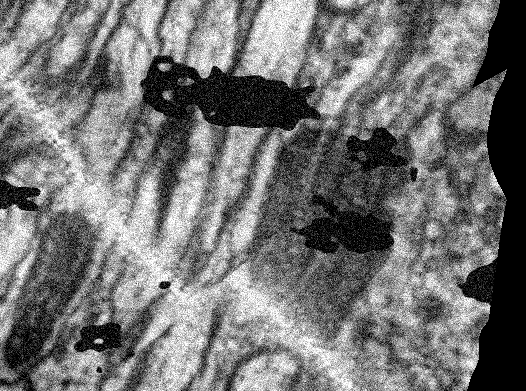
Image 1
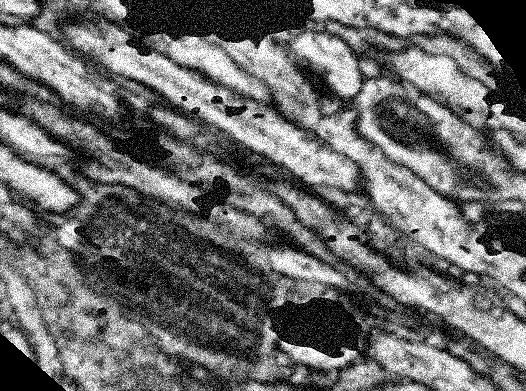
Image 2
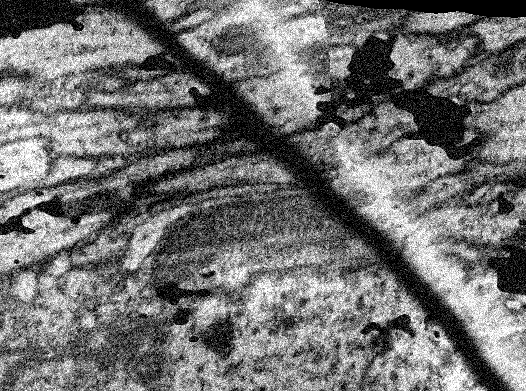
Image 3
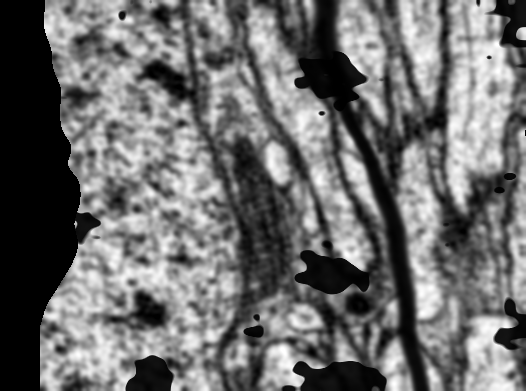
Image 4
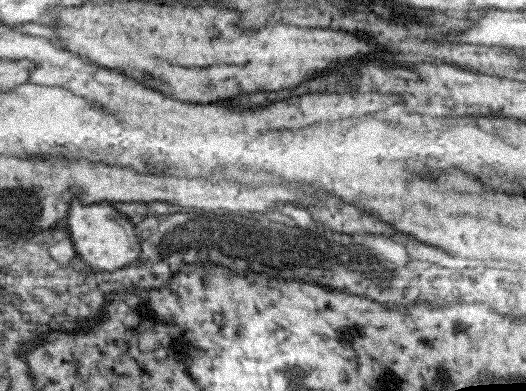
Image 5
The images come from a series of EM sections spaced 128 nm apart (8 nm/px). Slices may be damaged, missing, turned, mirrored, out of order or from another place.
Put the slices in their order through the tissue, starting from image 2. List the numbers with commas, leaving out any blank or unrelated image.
2, 1, 3, 5, 4

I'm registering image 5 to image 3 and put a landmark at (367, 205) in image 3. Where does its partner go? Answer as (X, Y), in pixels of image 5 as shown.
(156, 178)

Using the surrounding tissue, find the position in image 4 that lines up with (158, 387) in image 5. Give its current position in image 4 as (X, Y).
(109, 344)

